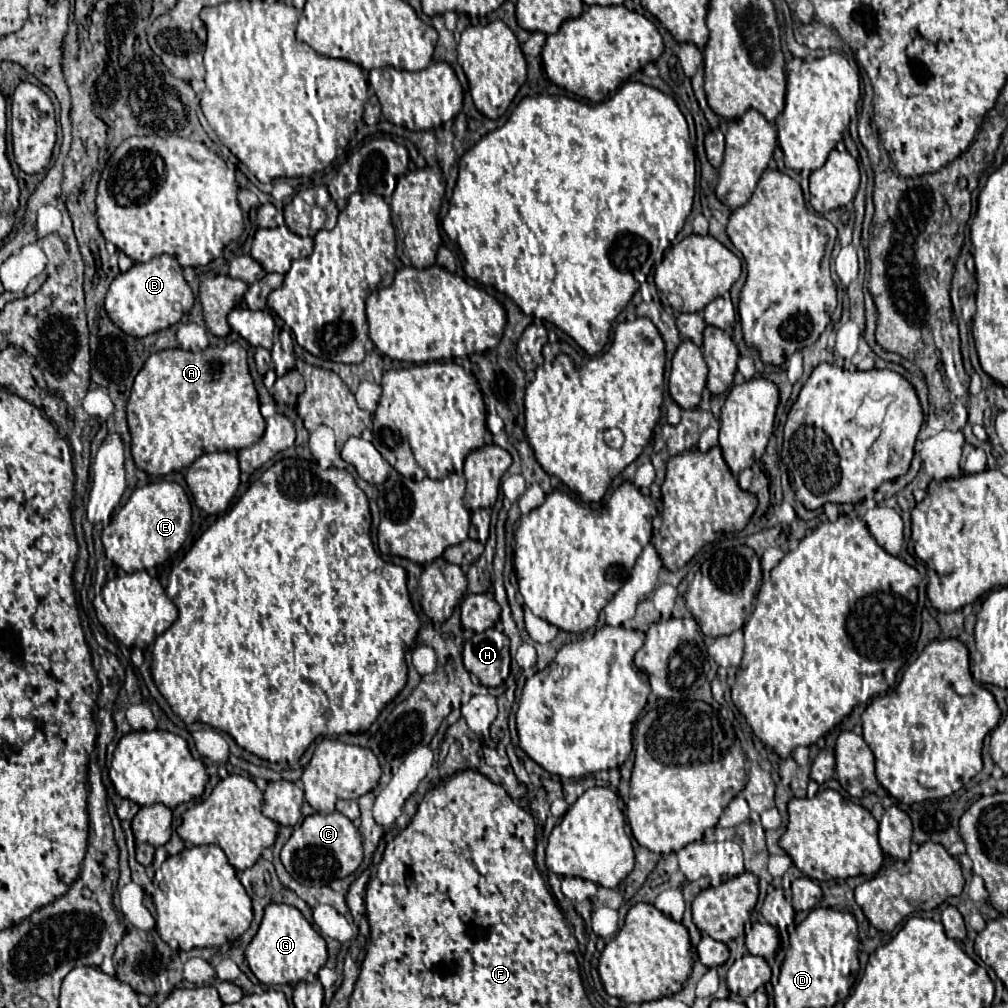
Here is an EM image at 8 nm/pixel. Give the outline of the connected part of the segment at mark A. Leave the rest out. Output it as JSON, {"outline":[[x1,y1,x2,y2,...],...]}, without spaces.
{"outline":[[232,342,226,348,208,346,202,352,188,352,182,348,162,350,148,358,126,404,126,420,130,428,130,450,136,466,152,476,166,476,170,472,186,470,202,452,238,452,256,444,264,434,264,418,260,414,258,392,248,372,246,350]]}

